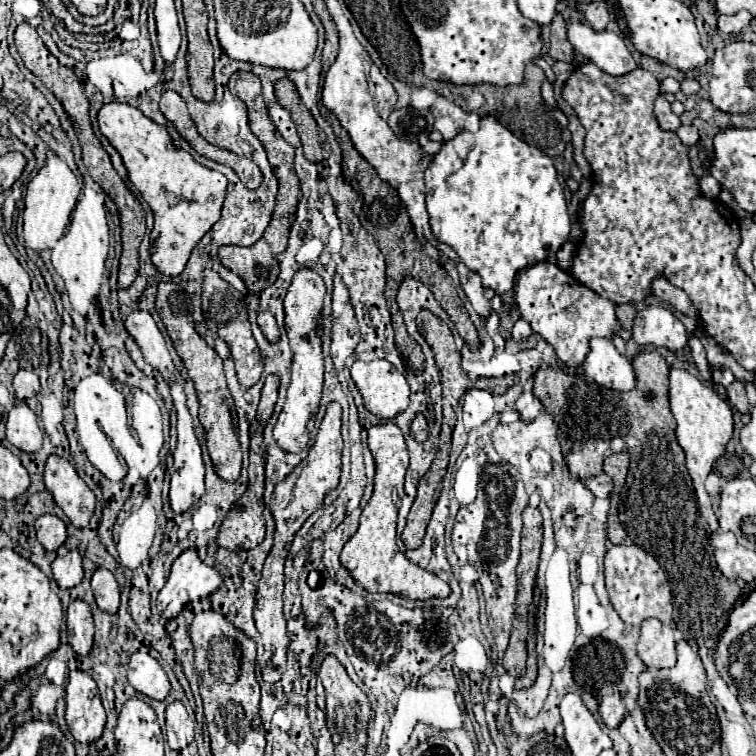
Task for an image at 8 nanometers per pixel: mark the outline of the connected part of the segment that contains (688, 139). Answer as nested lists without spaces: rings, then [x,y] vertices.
[[[691,124],[691,126],[681,126],[679,130],[677,130],[677,136],[681,138],[681,142],[683,144],[687,144],[687,146],[693,146],[693,144],[697,144],[697,140],[699,140],[699,134],[697,134],[697,128]]]

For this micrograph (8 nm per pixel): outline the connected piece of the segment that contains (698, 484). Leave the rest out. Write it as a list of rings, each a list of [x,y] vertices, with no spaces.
[[[671,368],[669,372],[669,400],[671,400],[673,416],[677,420],[677,440],[685,450],[687,470],[689,470],[689,476],[693,478],[693,486],[697,492],[699,512],[709,524],[711,532],[716,532],[719,528],[718,518],[713,514],[711,498],[703,482],[711,472],[713,462],[725,452],[727,442],[733,436],[733,412],[713,388],[705,386],[697,376],[689,374],[687,370],[679,370],[679,368]]]

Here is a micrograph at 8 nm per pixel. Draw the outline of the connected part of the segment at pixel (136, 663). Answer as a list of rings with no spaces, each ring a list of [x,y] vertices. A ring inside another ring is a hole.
[[[135,652],[131,656],[129,684],[137,692],[141,692],[153,700],[165,700],[171,690],[169,678],[167,678],[165,670],[161,668],[161,664],[145,652]]]

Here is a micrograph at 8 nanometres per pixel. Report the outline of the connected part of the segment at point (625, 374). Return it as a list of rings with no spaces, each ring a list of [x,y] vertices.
[[[607,338],[591,340],[591,352],[583,362],[583,370],[599,386],[605,386],[609,390],[627,392],[635,388],[635,372],[631,362],[621,356],[613,342]]]

